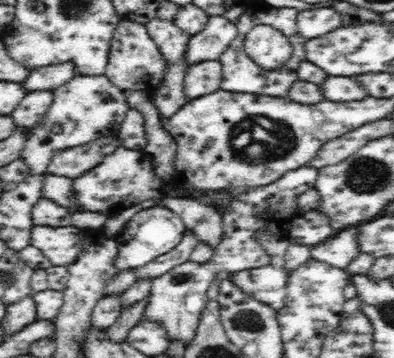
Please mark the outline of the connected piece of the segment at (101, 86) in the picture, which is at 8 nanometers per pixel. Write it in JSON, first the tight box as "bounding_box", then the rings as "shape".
{"bounding_box":[20,75,129,175],"shape":[[[75,75],[55,89],[53,103],[40,123],[30,130],[20,159],[29,166],[31,175],[45,174],[58,151],[86,145],[101,137],[118,137],[129,106],[127,94],[103,75]]]}

